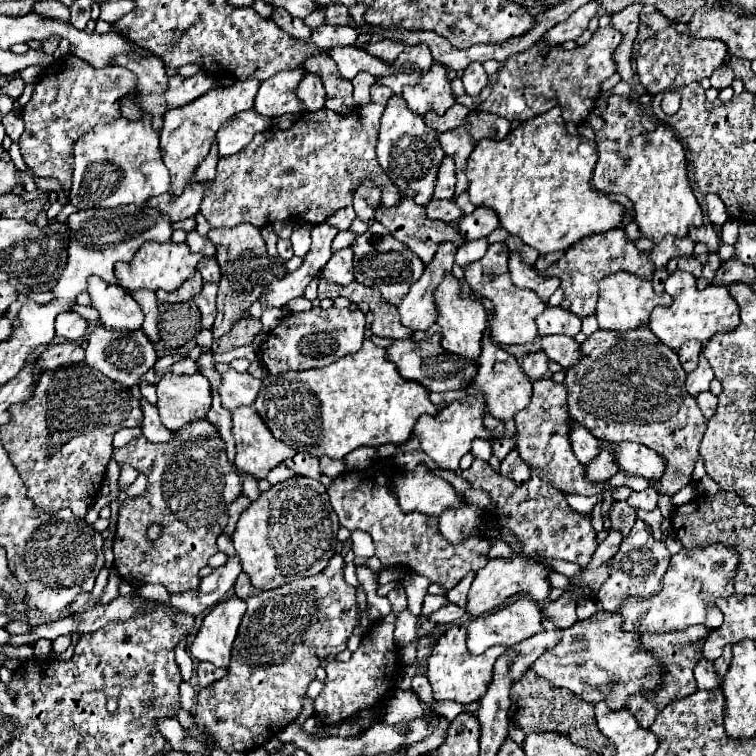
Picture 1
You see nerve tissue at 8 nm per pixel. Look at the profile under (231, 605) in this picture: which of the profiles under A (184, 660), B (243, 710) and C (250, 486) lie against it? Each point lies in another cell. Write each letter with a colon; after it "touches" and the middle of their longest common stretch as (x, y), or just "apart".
A: touches (191, 654)
B: touches (238, 627)
C: apart

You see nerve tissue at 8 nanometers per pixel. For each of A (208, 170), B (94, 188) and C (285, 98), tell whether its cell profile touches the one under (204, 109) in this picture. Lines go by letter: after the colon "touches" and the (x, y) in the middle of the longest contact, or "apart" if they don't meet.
A: touches (201, 160)
B: touches (163, 162)
C: touches (256, 94)

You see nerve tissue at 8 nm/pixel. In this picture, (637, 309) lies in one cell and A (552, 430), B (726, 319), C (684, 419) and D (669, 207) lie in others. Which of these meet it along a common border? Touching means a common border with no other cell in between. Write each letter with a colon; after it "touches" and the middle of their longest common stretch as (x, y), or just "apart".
A: apart
B: touches (661, 305)
C: touches (623, 330)
D: apart

